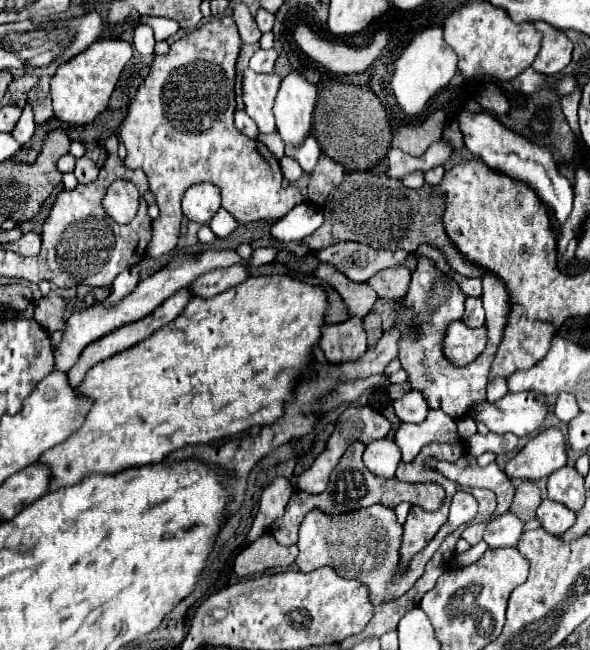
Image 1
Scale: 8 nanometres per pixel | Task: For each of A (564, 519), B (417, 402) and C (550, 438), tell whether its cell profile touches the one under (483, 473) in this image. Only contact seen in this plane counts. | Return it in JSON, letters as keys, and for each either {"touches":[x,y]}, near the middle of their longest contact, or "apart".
{"A":"apart","B":"apart","C":{"touches":[509,476]}}

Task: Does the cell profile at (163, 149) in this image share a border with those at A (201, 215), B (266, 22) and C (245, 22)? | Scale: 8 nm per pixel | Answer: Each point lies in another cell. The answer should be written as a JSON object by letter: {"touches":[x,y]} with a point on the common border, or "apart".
{"A":{"touches":[195,184]},"B":"apart","C":{"touches":[236,26]}}

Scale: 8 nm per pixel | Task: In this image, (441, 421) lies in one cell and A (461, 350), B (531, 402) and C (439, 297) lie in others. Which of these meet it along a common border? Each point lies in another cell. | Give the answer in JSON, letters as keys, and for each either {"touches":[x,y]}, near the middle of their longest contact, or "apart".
{"A":"apart","B":"apart","C":{"touches":[444,412]}}

